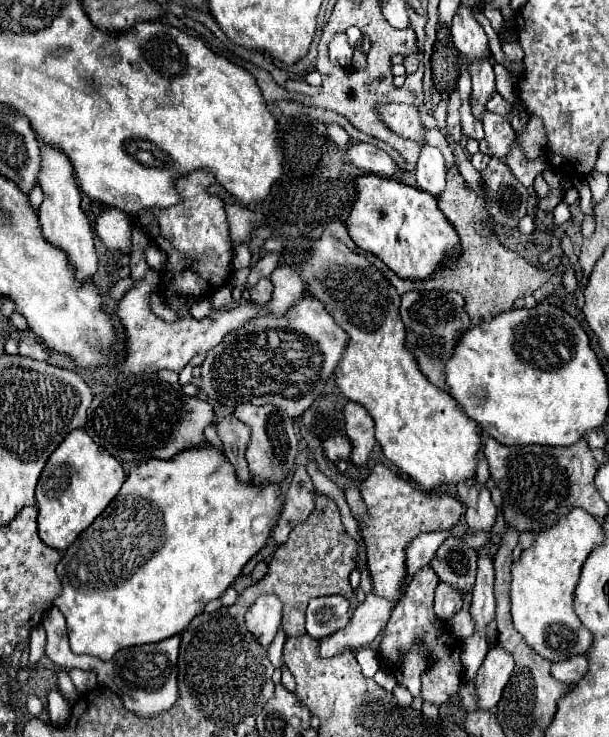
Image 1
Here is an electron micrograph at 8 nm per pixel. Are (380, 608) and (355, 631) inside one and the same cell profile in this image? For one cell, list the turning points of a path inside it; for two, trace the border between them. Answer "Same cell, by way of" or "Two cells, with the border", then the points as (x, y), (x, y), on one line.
Same cell, by way of (369, 617)

